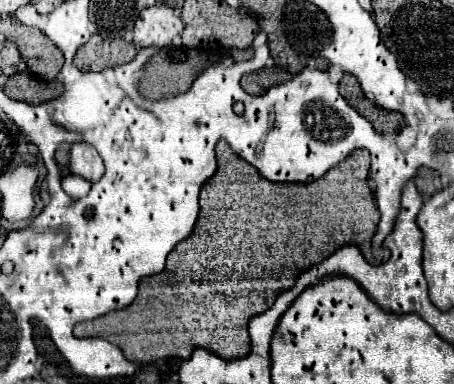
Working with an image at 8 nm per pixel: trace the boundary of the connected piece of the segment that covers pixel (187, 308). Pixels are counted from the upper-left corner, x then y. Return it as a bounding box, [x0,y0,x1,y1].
[74,140,380,362]

